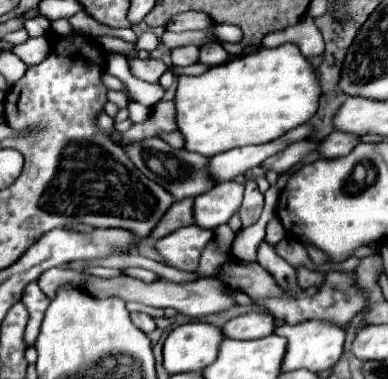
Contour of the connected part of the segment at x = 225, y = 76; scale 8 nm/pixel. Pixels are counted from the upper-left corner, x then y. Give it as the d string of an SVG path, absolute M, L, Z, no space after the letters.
M287 42L273 50L257 48L257 52L237 56L221 66L213 66L201 76L179 76L173 102L175 102L175 122L177 130L185 138L185 150L211 158L231 148L271 142L283 136L285 132L305 124L317 110L319 82L315 70L305 60L299 46Z

